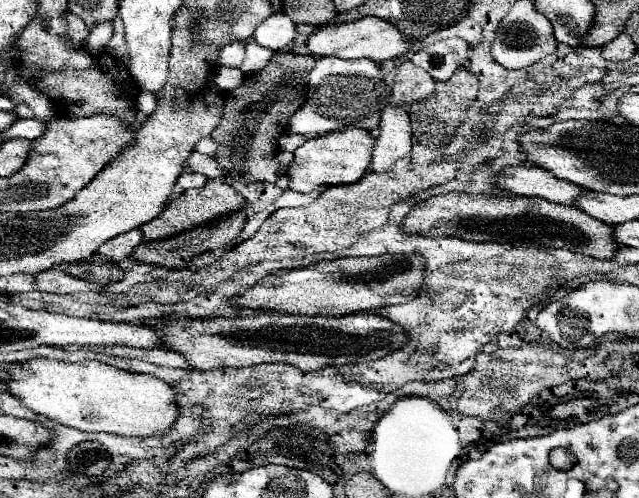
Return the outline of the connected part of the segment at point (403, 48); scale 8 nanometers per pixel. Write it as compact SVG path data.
M365 16L355 22L345 22L345 24L327 24L321 26L315 34L309 36L307 48L309 54L315 56L339 56L339 58L371 58L375 62L399 58L405 52L413 48L415 40L407 40L397 26L391 22L383 22L381 18L375 16Z

